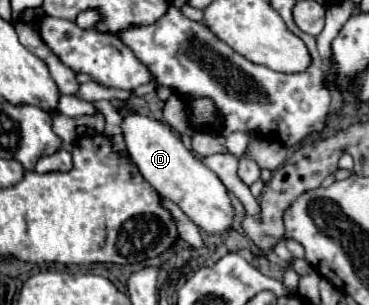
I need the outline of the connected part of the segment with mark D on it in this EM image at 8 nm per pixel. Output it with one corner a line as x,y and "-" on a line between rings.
130,112
122,118
122,134
132,162
160,196
170,198
174,204
178,204
184,214
204,232
224,234
230,230
232,206
224,184
210,168
202,166
190,154
190,150
180,142
178,134
168,124
138,112

